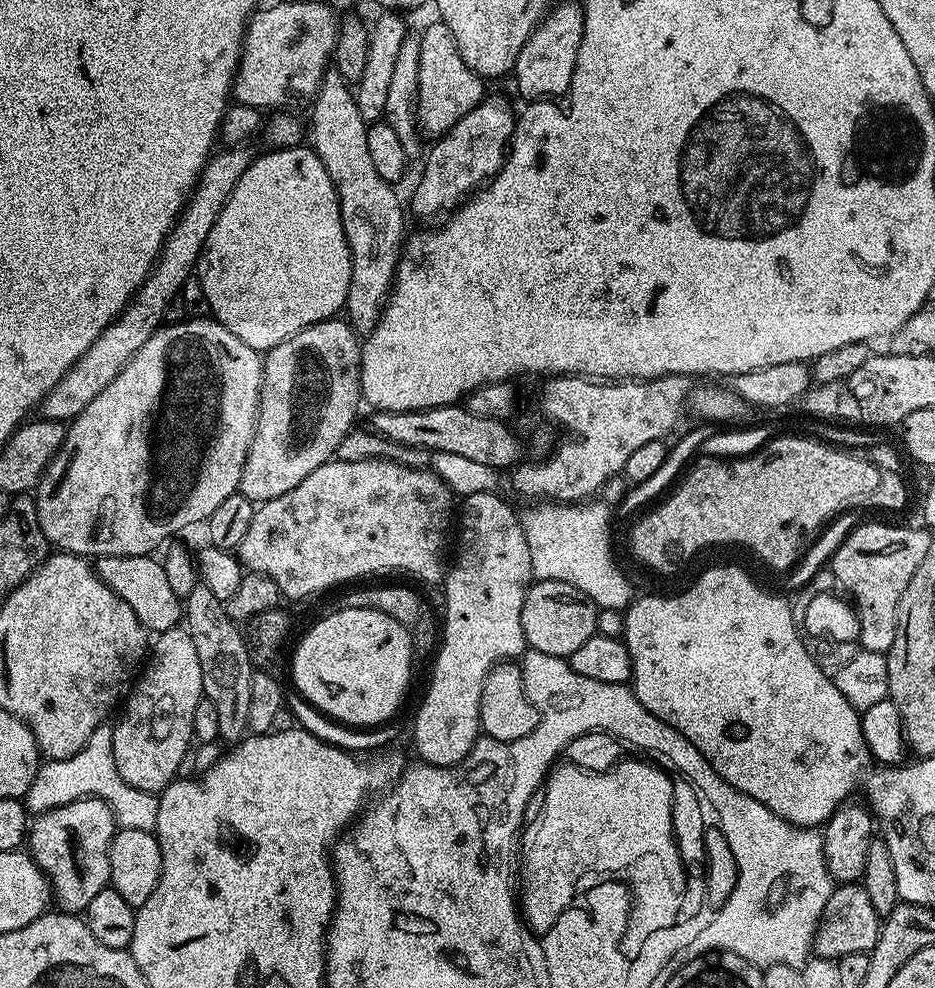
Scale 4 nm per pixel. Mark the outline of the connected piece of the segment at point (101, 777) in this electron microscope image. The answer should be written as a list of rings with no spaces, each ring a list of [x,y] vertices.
[[[111,727],[96,728],[94,734],[90,734],[88,744],[82,746],[78,754],[65,760],[48,760],[41,763],[30,790],[22,799],[29,813],[39,814],[54,810],[58,806],[66,806],[75,800],[83,800],[86,796],[96,796],[99,800],[105,800],[120,828],[155,832],[160,805],[159,795],[130,786],[122,778],[122,774],[118,774],[118,766],[114,762]]]

